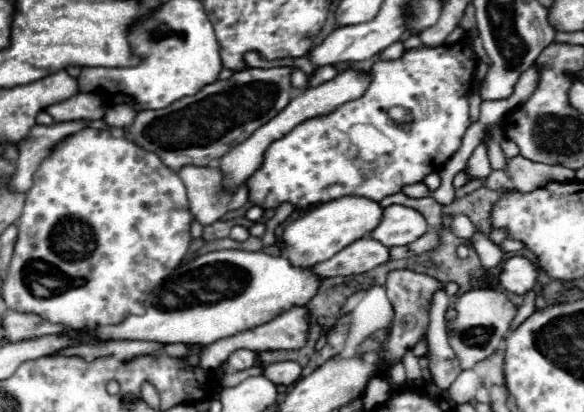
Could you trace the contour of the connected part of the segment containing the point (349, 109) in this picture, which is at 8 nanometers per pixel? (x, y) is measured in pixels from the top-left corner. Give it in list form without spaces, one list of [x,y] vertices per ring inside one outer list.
[[[468,40],[450,46],[404,52],[398,60],[378,60],[372,66],[372,82],[366,92],[336,108],[328,116],[318,116],[302,122],[290,134],[270,144],[264,164],[254,172],[246,186],[250,188],[250,202],[262,208],[278,208],[282,202],[292,202],[296,208],[330,202],[342,196],[364,196],[374,202],[396,194],[406,184],[422,182],[430,172],[438,172],[460,148],[460,140],[470,126],[468,116],[468,82],[476,68],[476,54]]]

